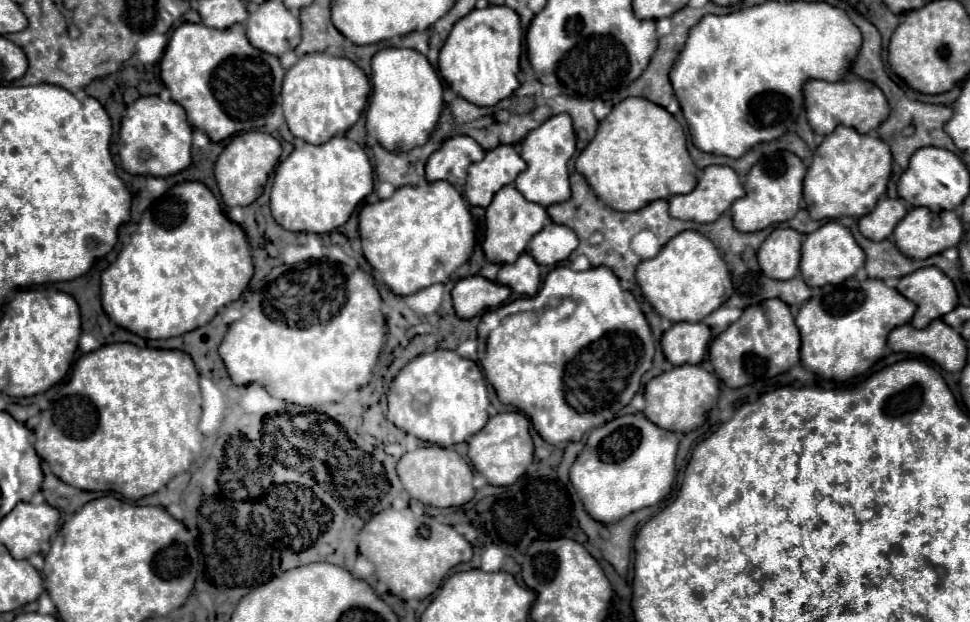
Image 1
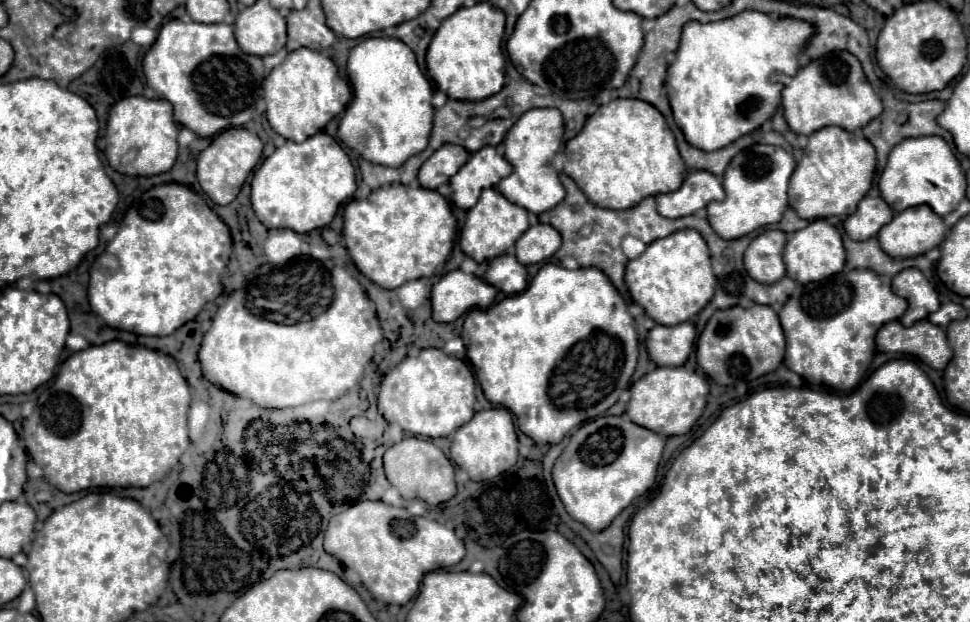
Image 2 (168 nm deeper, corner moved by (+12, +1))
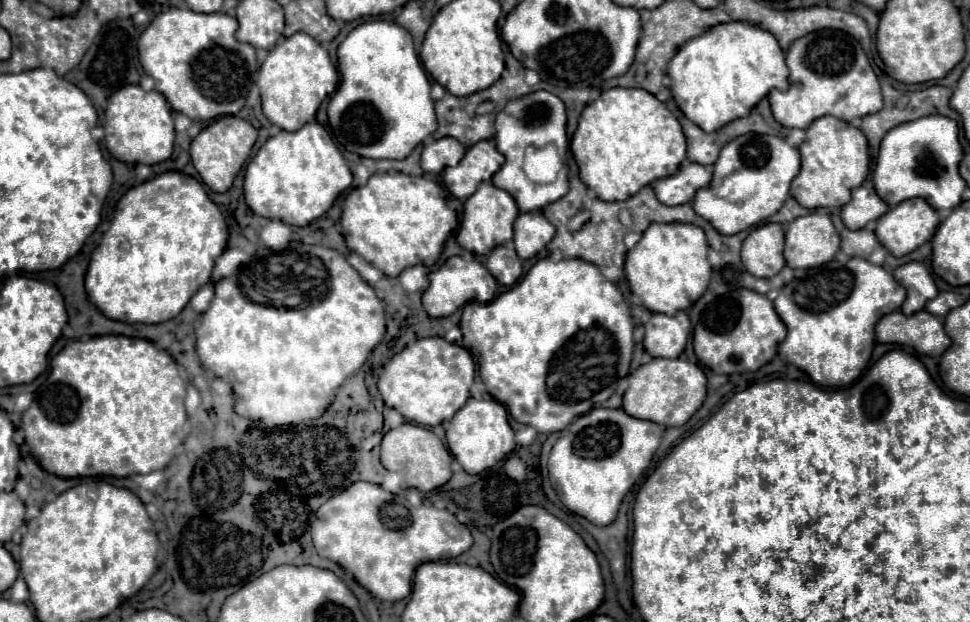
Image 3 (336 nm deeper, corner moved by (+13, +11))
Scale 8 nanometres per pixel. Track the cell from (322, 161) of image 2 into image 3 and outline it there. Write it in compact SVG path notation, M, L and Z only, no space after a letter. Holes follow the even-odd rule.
M312 121L294 133L280 131L258 149L246 167L244 197L246 205L260 217L306 227L324 215L350 183L352 173L342 153L336 149L326 129Z

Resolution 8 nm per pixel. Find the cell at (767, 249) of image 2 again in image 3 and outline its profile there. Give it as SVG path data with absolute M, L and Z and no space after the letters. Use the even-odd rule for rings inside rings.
M778 223L756 227L742 243L742 265L754 277L774 277L784 267L784 229Z

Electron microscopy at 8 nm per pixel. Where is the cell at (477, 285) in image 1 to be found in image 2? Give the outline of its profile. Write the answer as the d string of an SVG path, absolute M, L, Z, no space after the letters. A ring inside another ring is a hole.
M463 271L445 273L431 291L433 319L439 323L451 323L473 307L487 309L495 301L497 289L475 275Z

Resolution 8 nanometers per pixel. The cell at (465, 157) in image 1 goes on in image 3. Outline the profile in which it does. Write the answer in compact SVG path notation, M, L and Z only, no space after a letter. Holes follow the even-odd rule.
M454 137L436 139L422 149L422 169L426 173L440 173L444 167L458 165L464 157L466 147Z

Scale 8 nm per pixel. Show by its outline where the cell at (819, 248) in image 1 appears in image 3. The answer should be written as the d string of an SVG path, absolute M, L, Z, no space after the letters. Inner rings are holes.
M808 213L786 225L784 259L792 269L810 269L832 261L840 237L826 213Z

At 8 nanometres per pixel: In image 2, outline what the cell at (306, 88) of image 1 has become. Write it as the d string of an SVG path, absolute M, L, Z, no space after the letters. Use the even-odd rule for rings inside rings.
M305 47L291 51L289 57L275 67L265 81L263 97L267 103L267 121L275 133L295 143L303 143L307 137L319 133L351 101L351 87L339 75L333 59Z

